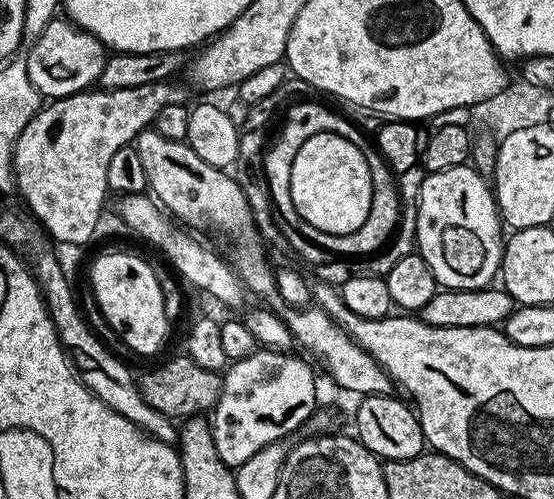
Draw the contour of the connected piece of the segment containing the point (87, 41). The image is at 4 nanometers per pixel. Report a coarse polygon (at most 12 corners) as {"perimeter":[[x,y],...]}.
{"perimeter":[[57,17],[24,57],[52,101],[99,80],[107,48]]}

